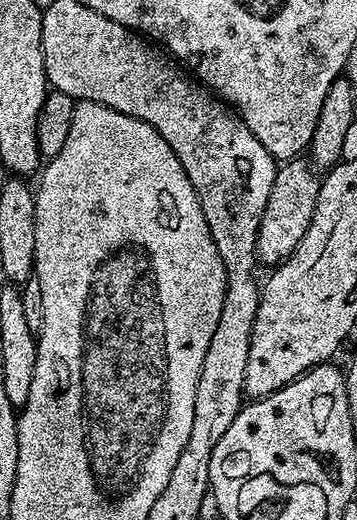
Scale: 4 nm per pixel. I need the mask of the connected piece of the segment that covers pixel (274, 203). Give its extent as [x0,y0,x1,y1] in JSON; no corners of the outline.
[257,155,322,266]

